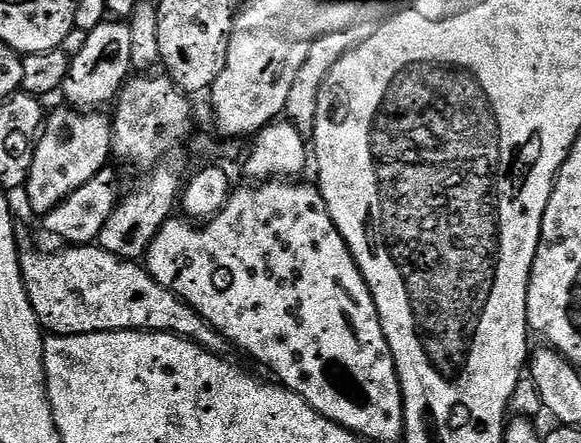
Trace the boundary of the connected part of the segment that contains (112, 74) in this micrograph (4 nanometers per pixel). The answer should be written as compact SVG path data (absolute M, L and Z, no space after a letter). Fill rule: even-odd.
M108 18L104 23L92 32L83 37L84 45L80 48L80 53L72 56L72 65L66 74L66 82L62 89L67 103L77 110L100 110L105 106L111 105L116 97L120 95L121 88L126 81L133 75L134 69L130 62L130 26L120 18Z

